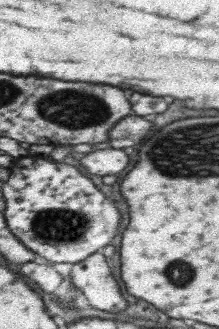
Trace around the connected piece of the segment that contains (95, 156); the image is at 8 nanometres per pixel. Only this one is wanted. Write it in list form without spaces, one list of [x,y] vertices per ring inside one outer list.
[[[101,149],[89,152],[81,157],[80,163],[93,175],[107,177],[107,175],[117,175],[123,173],[125,169],[131,167],[131,157],[129,153],[121,149]]]

